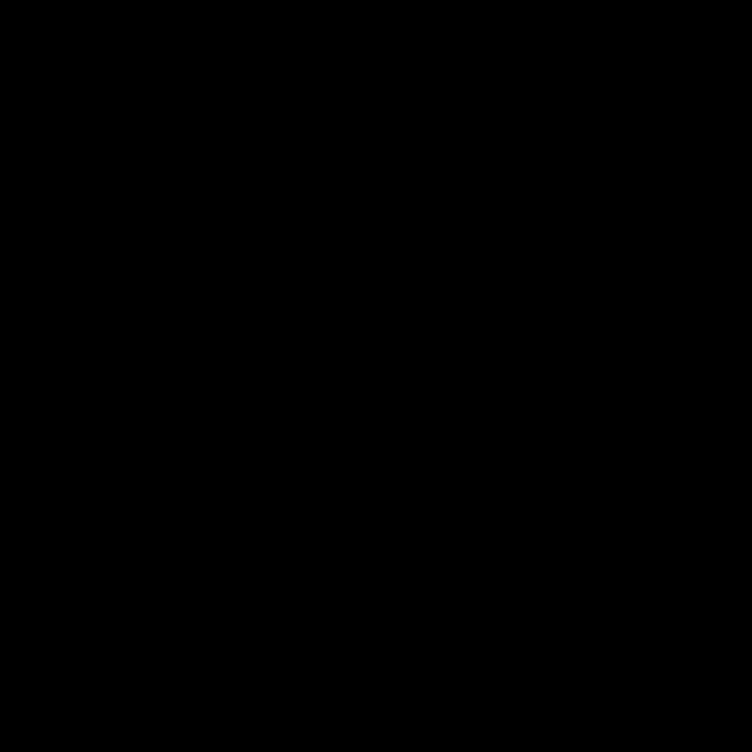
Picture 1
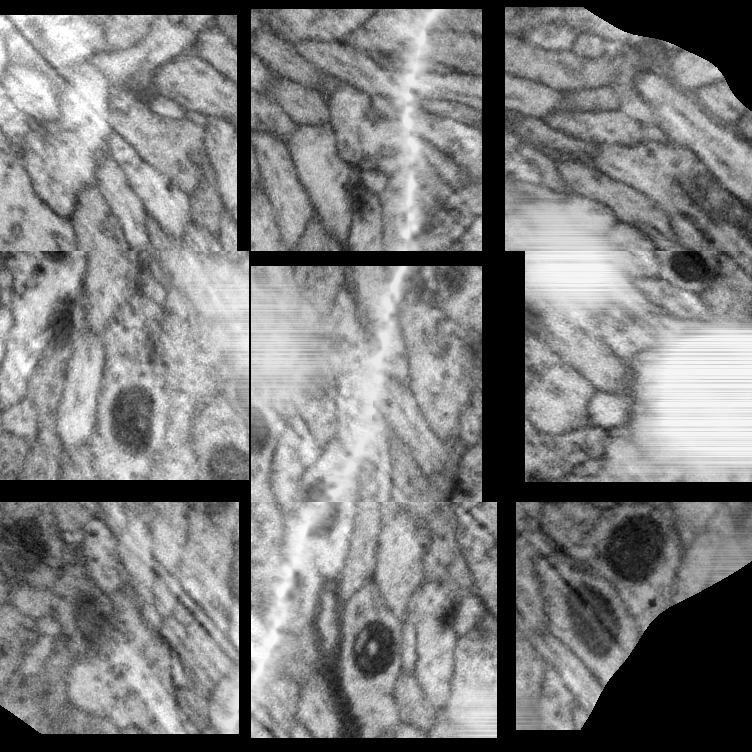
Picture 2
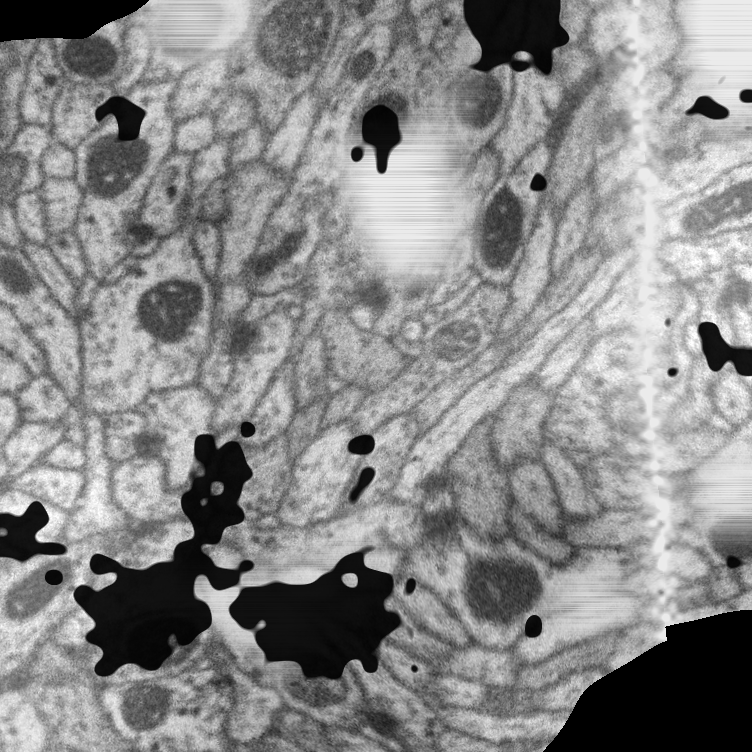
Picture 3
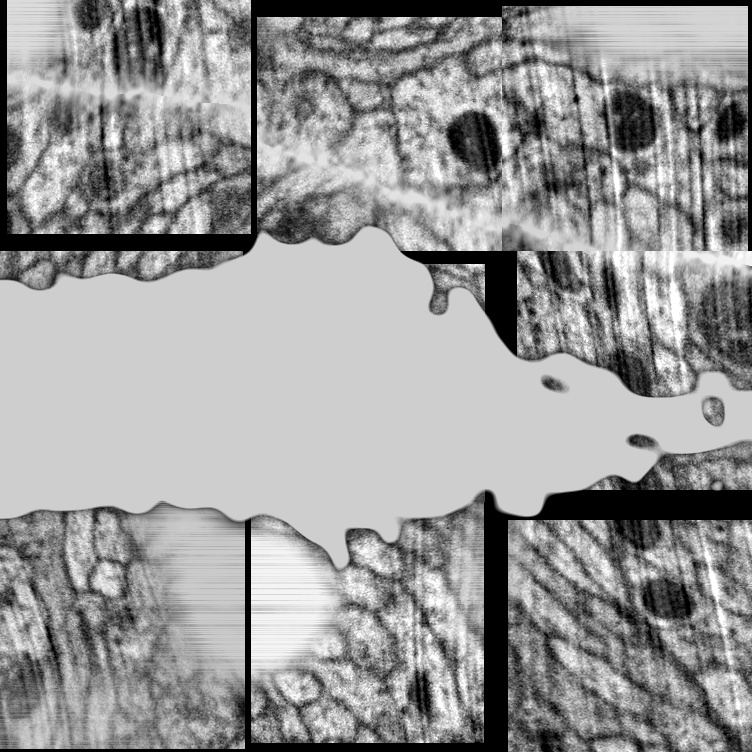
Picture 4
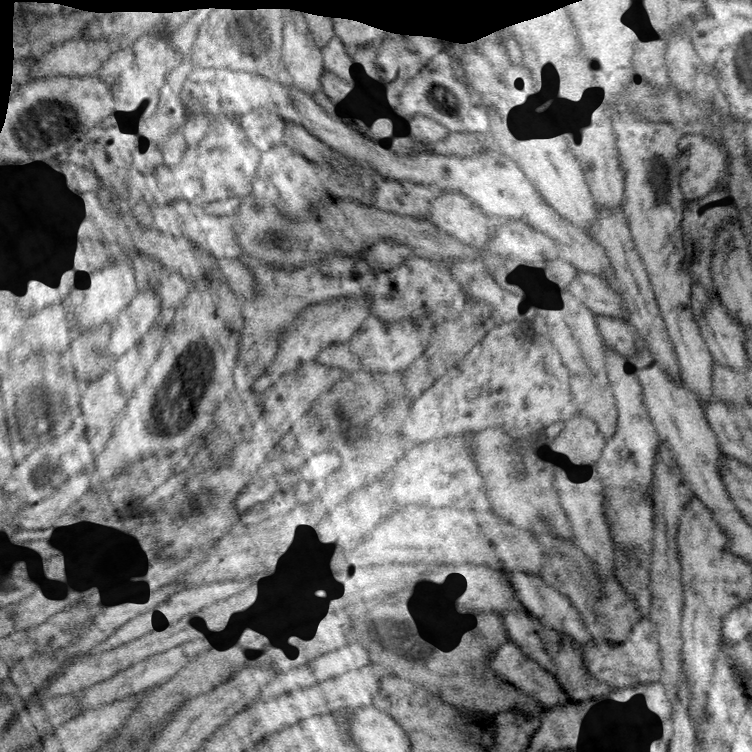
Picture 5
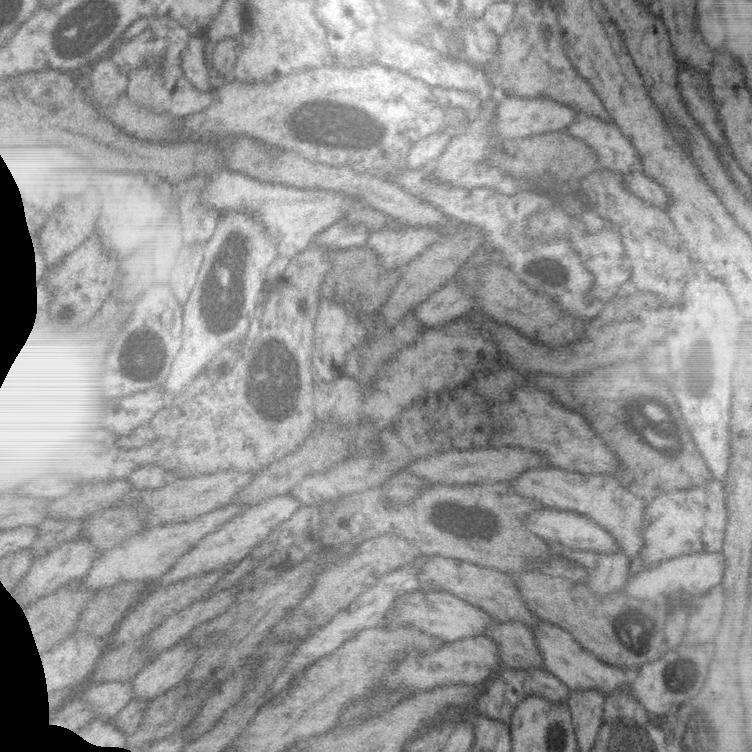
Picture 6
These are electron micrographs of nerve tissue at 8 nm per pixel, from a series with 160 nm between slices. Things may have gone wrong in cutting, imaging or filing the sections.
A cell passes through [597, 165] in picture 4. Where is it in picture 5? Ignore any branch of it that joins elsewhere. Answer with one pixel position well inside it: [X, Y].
[171, 288]

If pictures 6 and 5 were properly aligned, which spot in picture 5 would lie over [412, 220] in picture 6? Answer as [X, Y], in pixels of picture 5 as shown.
[384, 350]

